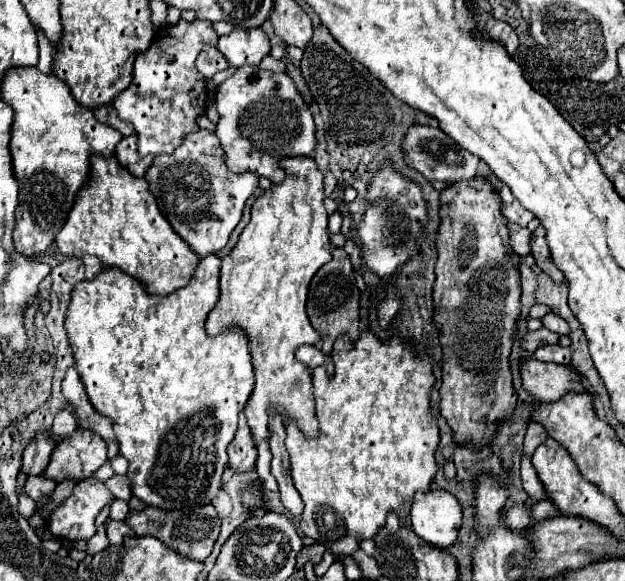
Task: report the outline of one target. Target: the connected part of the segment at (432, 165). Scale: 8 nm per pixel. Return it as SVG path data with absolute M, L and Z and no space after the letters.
M411 125L403 137L401 151L403 151L405 163L411 169L419 171L427 181L437 179L437 181L445 181L445 183L455 183L455 181L463 181L463 179L477 175L479 157L475 157L473 153L467 153L461 145L455 145L455 141L451 141L451 137L443 135L441 129L437 129L437 127Z

